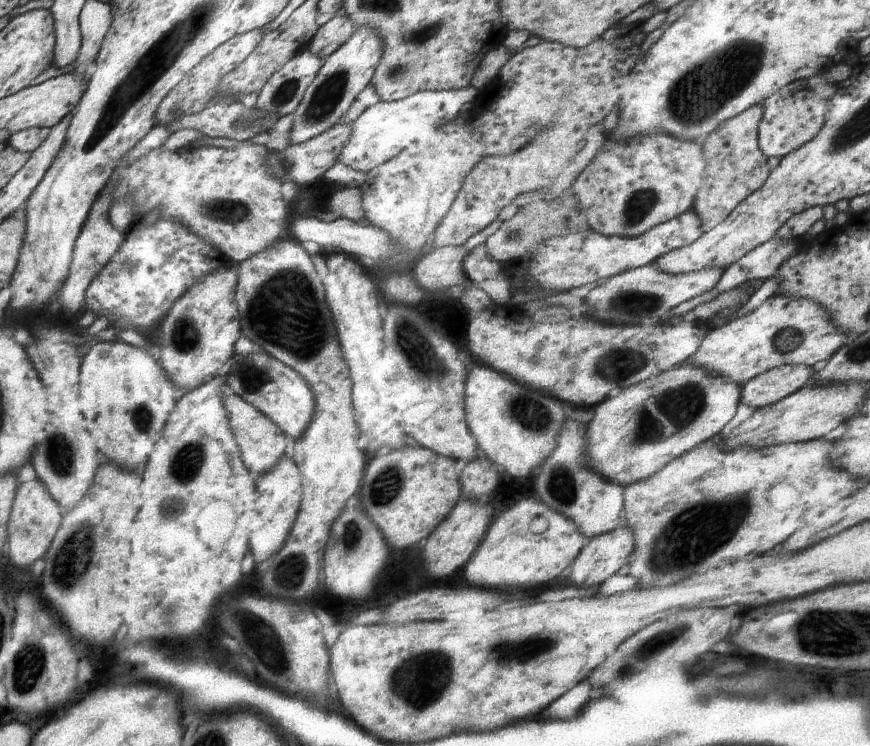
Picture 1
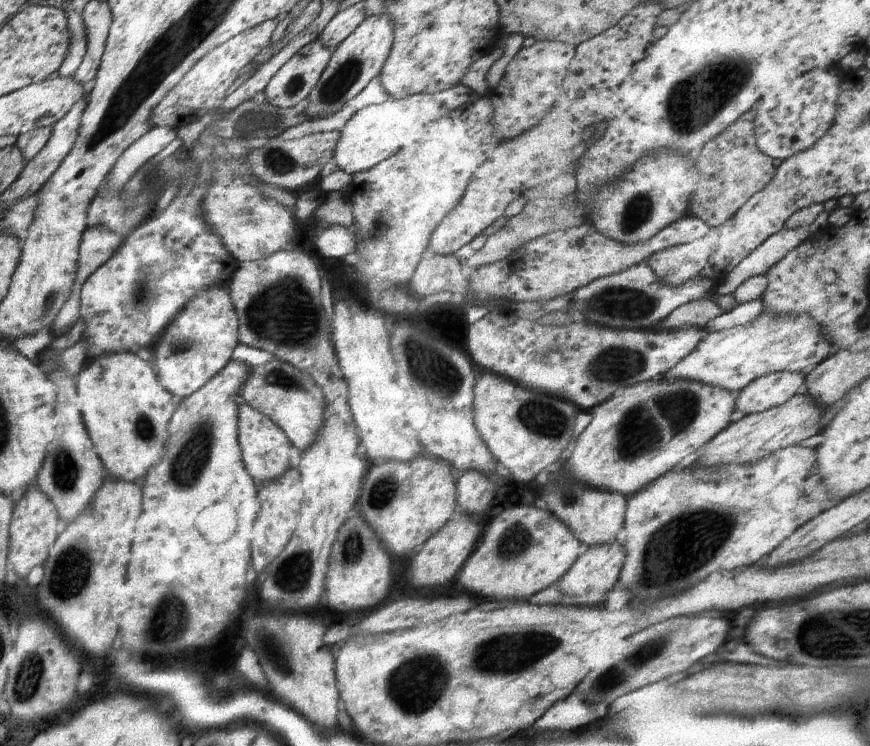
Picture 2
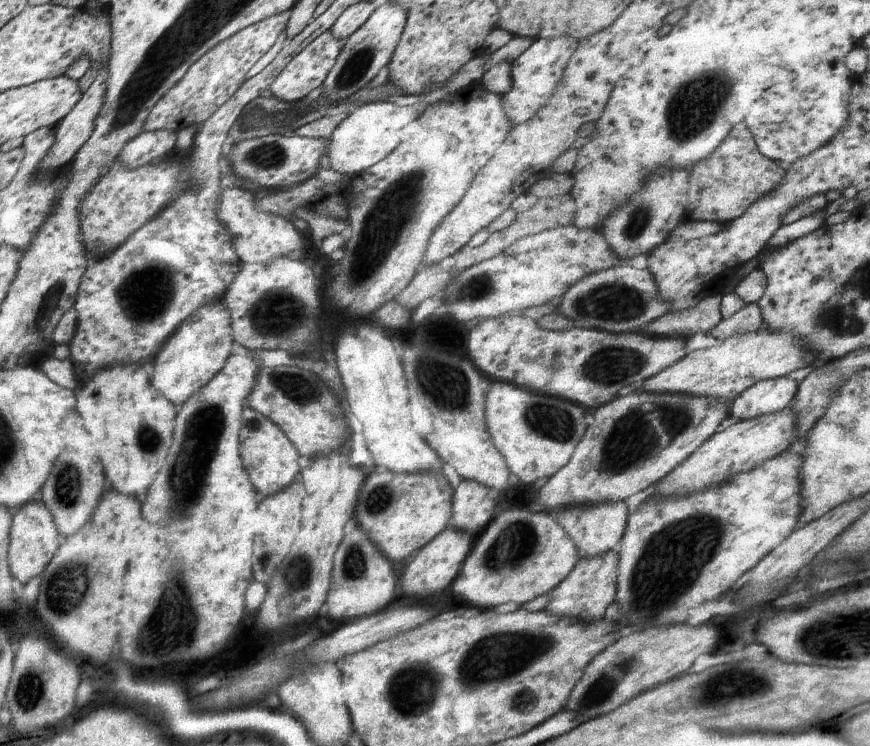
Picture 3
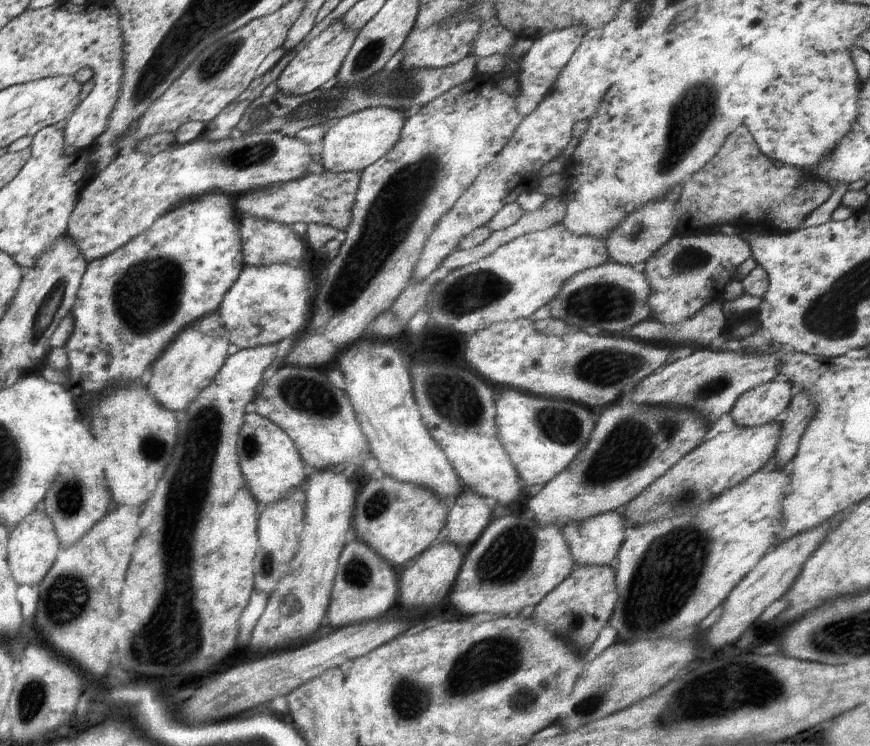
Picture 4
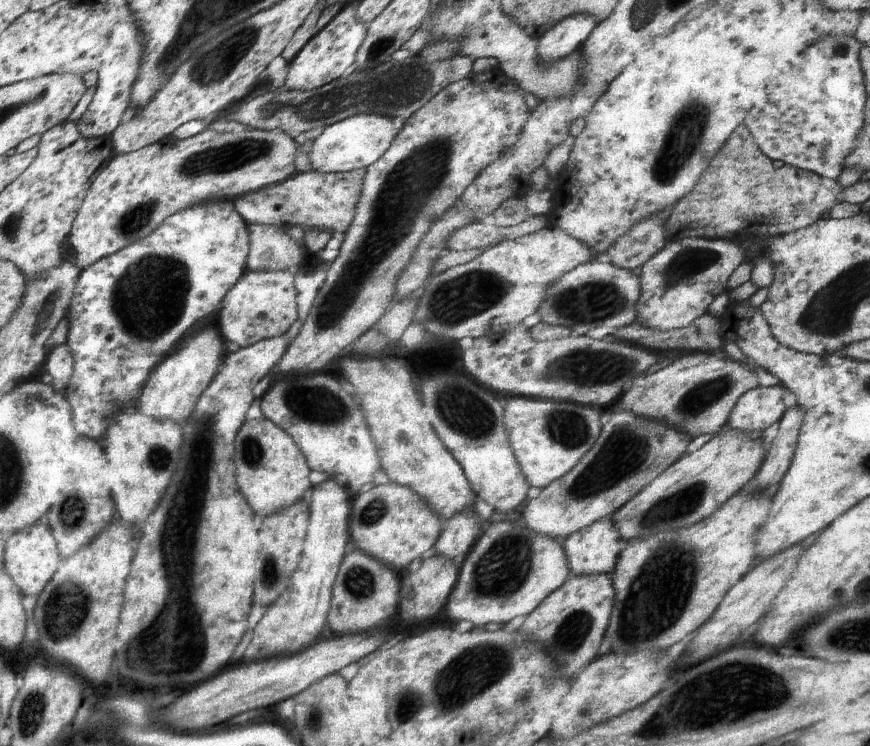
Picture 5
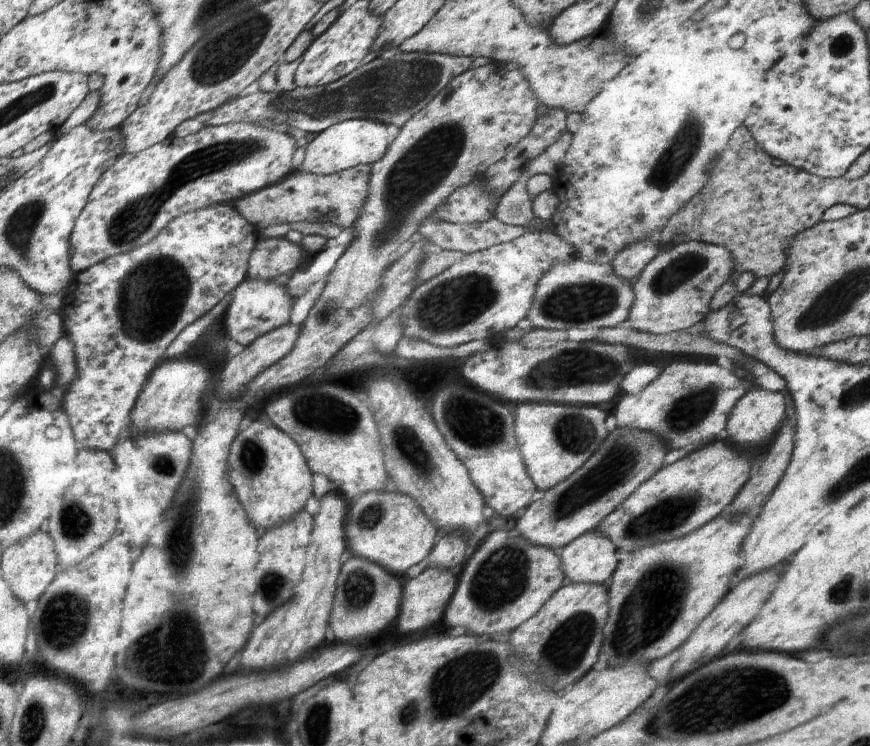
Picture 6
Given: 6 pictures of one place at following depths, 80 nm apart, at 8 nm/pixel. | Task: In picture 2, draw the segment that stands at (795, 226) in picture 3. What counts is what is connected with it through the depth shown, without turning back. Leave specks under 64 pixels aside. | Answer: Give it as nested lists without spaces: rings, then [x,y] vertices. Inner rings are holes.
[[[784,228],[778,231],[766,242],[760,244],[758,250],[741,260],[738,266],[727,274],[727,278],[718,284],[716,293],[732,295],[736,288],[750,277],[766,275],[768,270],[779,263],[784,256],[797,249],[807,236],[807,229],[801,231]]]

